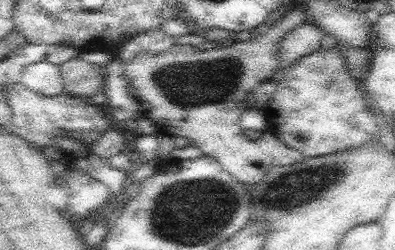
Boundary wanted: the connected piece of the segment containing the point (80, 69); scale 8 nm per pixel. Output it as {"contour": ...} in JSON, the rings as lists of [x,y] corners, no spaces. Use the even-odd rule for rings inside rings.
{"contour":[[[77,56],[62,63],[60,72],[67,94],[90,99],[104,92],[106,75],[104,68],[98,64],[89,63]]]}

